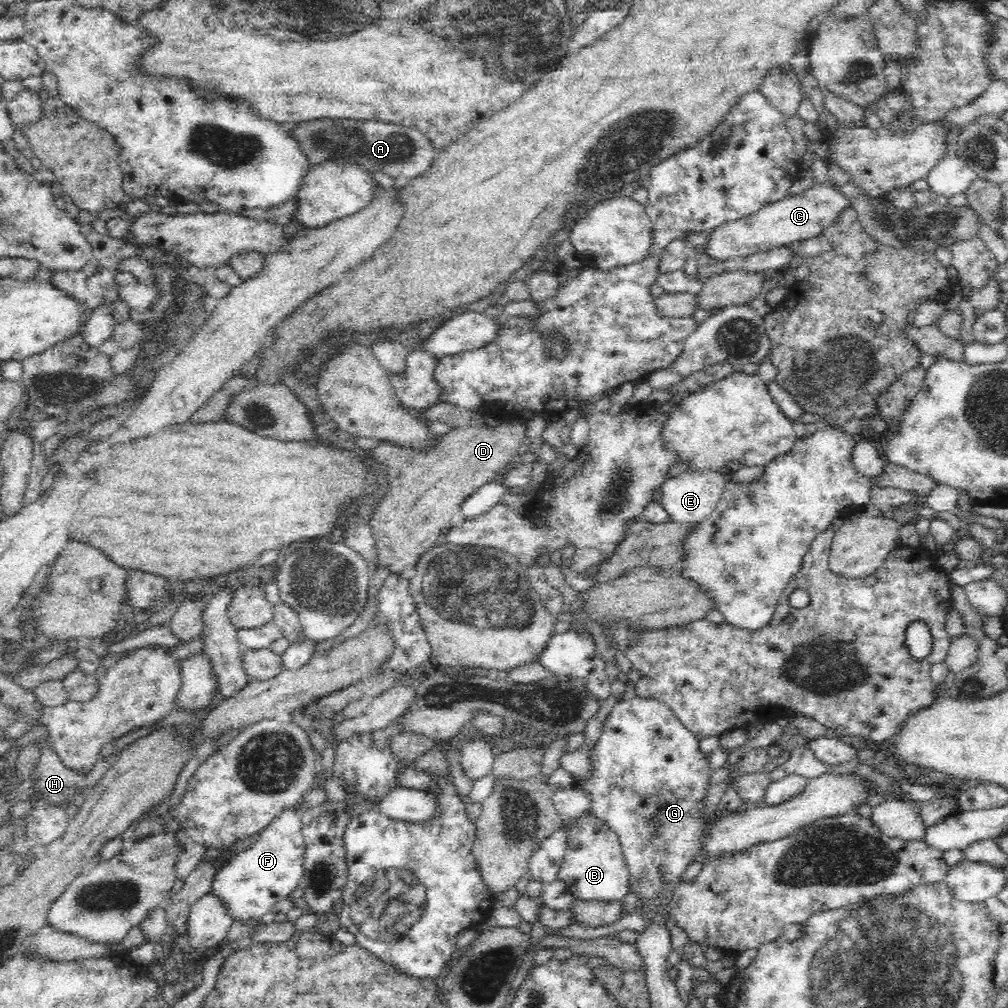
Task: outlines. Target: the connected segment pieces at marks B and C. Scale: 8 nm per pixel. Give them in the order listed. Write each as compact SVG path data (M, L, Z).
M589 810L563 819L562 829L567 832L564 856L557 879L564 882L576 901L621 901L630 894L631 874L623 855L620 837L599 816Z
M834 181L818 182L800 192L800 194L791 194L787 197L772 202L764 206L762 210L736 220L726 222L718 226L708 234L708 243L703 246L703 250L710 258L715 260L727 260L737 256L748 256L756 252L767 251L772 247L783 244L791 244L798 240L808 240L816 238L824 232L840 215L847 209L851 209L853 202L844 192L840 192L840 185Z

